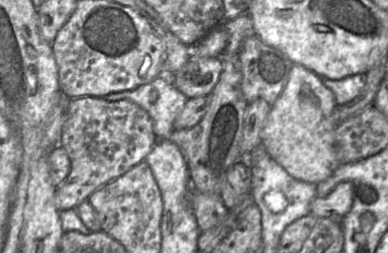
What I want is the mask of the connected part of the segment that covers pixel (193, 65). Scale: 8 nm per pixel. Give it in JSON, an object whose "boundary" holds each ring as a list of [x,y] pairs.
{"boundary":[[[192,57],[170,78],[187,98],[208,96],[213,91],[223,70],[221,57]]]}

